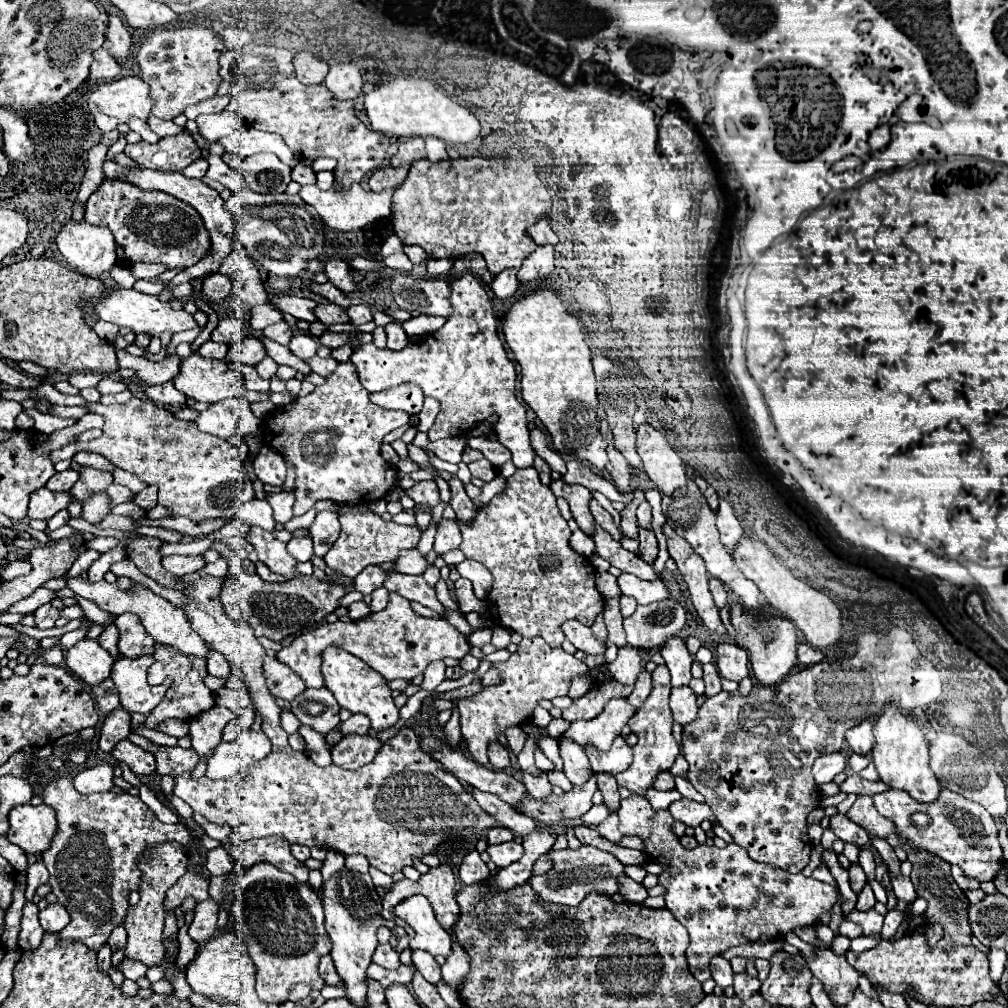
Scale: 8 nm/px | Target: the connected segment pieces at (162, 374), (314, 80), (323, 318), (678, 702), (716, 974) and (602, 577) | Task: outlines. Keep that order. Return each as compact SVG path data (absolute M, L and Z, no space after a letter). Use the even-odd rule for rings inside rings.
M116 348L116 356L118 356L120 368L134 368L138 372L138 378L146 384L164 384L176 378L176 374L180 372L178 354L170 354L170 356L166 354L162 362L152 362L146 358L136 358L122 348Z
M300 50L294 54L294 72L302 84L322 84L328 74L328 64L312 52Z
M320 304L320 308L316 308L314 312L316 312L316 318L318 318L324 326L330 326L330 324L346 324L346 322L350 322L346 310L342 310L342 308L336 306L336 304Z
M690 686L672 688L670 708L672 708L674 720L680 722L682 726L694 722L696 720L696 712L698 712L698 704L696 704L696 694L692 692L692 688Z
M716 956L716 958L712 960L710 968L712 968L712 980L714 980L718 986L726 988L726 986L730 986L730 984L732 984L732 976L734 976L734 972L732 972L732 968L730 968L730 962L728 962L728 960L724 960L724 958Z
M598 572L598 574L596 574L596 586L598 586L600 594L602 594L606 600L612 598L612 596L618 596L618 594L620 594L616 576L612 576L610 572Z

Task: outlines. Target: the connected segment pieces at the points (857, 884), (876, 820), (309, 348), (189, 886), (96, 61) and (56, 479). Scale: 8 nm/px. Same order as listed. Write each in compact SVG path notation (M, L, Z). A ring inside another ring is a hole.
M852 864L852 866L848 868L848 872L850 872L850 886L852 886L852 890L854 890L856 894L860 894L860 890L862 890L864 884L866 884L866 874L864 874L864 870L860 868L860 864Z
M858 796L858 800L848 810L848 816L862 828L876 832L880 838L886 838L886 834L894 832L892 820L884 818L876 808L870 796Z
M294 332L294 334L292 334L292 340L288 342L288 348L290 348L290 352L296 354L298 358L308 360L308 358L312 358L312 356L316 354L318 344L316 344L316 340L314 340L310 334Z
M186 872L166 894L166 908L178 908L186 896L192 896L196 902L208 900L208 880L204 874Z
M98 48L92 52L90 64L90 80L112 80L120 74L120 64L110 56L106 48Z
M68 468L68 470L64 470L64 472L58 472L58 474L54 474L50 480L48 480L48 484L46 484L46 488L48 490L70 490L72 486L74 486L74 482L78 480L78 472L76 470L72 470L72 468Z

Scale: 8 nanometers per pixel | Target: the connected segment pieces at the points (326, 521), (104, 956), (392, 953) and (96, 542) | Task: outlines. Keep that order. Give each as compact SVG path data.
M318 512L314 524L310 526L310 538L314 540L314 554L324 558L340 536L340 522L336 512Z
M104 944L104 946L98 950L98 968L100 968L102 972L108 972L108 968L112 966L112 964L110 964L110 956L112 956L112 950L110 950L108 944Z
M380 944L372 956L372 962L380 964L382 968L390 968L390 970L396 970L400 966L398 952L390 944Z
M95 537L89 542L84 542L88 548L105 553L117 546L117 539L113 537Z

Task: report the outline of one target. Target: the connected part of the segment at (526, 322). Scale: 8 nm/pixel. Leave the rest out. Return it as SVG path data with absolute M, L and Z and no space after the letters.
M538 290L516 300L504 314L502 334L520 364L520 394L536 412L552 436L554 448L604 470L608 464L606 446L612 432L604 408L598 402L590 348L584 340L578 318L574 318L552 290Z

